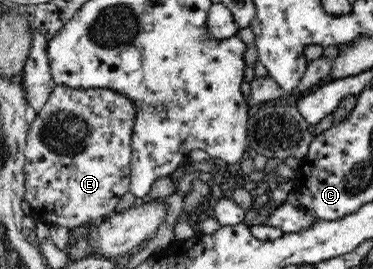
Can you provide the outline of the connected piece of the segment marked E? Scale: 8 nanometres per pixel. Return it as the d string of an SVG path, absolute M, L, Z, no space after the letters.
M56 85L27 132L23 186L34 219L49 226L74 229L112 214L118 201L130 191L132 137L138 115L135 101L122 93L100 87Z

